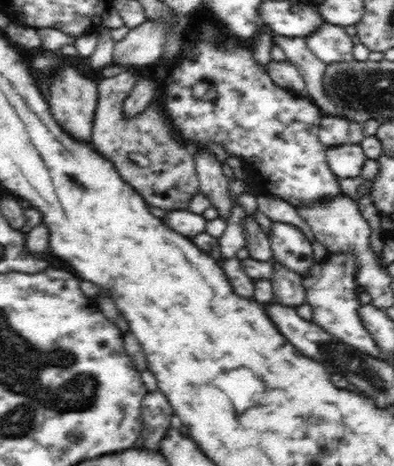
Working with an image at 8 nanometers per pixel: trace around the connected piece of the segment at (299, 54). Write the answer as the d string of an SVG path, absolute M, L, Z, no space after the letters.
M272 36L272 43L281 47L286 54L285 61L292 63L300 71L301 77L306 81L309 99L321 111L340 117L342 113L339 108L335 106L335 102L327 98L324 92L323 76L326 63L313 54L306 44L306 39L301 36Z

